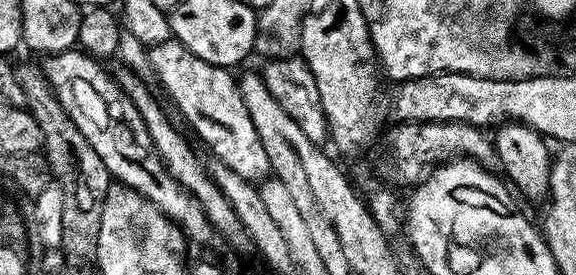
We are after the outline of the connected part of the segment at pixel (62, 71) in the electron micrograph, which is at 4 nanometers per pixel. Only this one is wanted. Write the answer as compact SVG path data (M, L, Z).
M74 47L57 54L48 54L43 61L43 70L56 92L59 103L101 157L112 178L139 191L155 203L181 226L190 242L209 242L215 237L215 230L207 219L202 204L171 176L161 157L156 154L150 132L147 131L135 103L123 92L114 78L110 79L100 65L102 64L96 58Z

